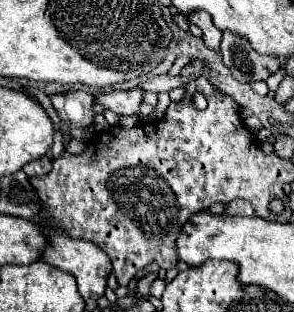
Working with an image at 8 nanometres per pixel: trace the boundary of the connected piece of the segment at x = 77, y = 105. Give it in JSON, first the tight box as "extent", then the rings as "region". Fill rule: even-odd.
{"extent":[51,90,93,128],"region":[[[73,90],[73,92],[55,94],[51,96],[51,102],[65,124],[81,128],[93,124],[93,96],[89,92]]]}

